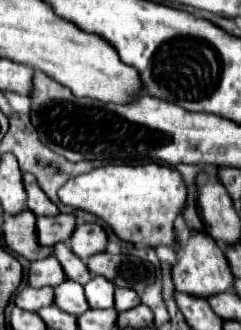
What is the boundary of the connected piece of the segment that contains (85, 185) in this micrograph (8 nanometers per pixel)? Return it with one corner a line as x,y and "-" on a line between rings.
164,163
106,164
68,179
60,187
58,197
64,205
90,211
104,219
122,241
138,247
156,247
174,245
174,219
184,207
186,185
174,167

